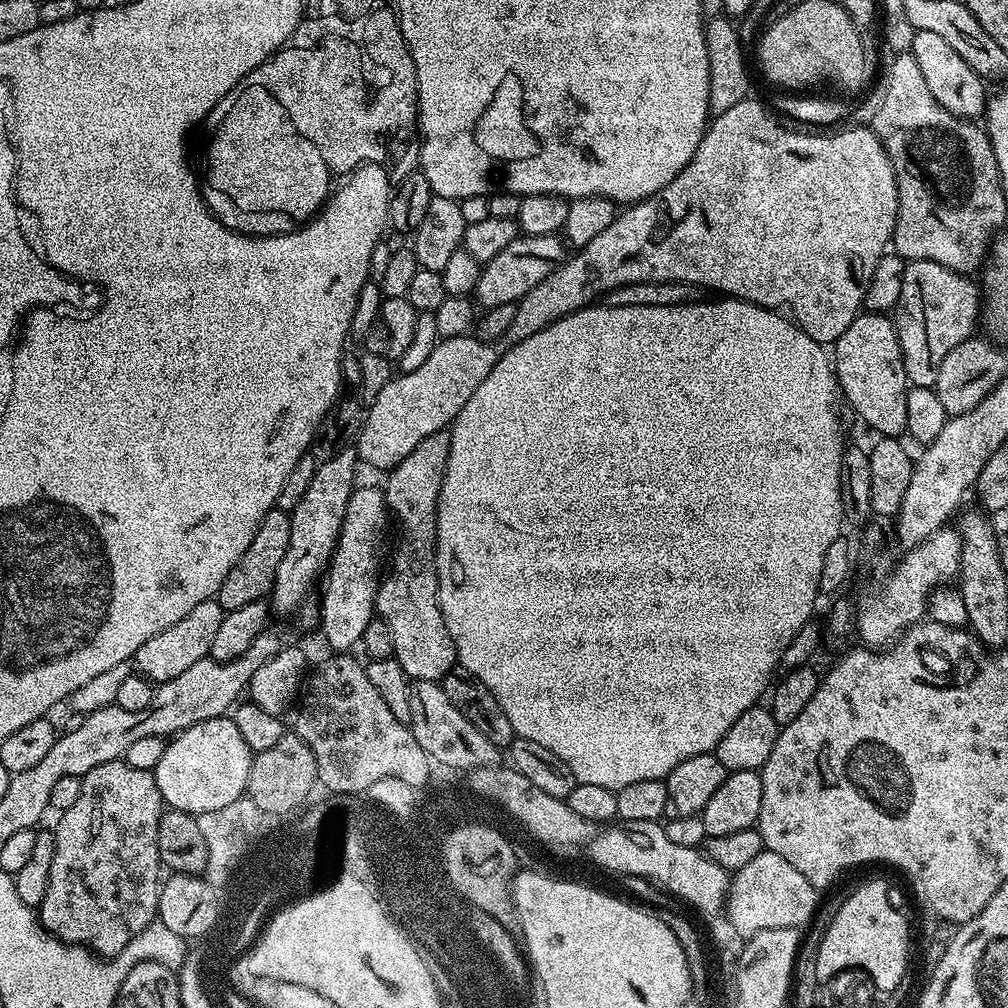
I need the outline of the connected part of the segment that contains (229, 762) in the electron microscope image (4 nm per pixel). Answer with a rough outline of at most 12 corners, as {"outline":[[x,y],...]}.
{"outline":[[227,715],[165,743],[169,809],[194,817],[247,793],[253,755]]}

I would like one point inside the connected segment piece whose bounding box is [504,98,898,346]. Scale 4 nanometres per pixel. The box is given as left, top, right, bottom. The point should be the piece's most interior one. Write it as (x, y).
(796, 223)

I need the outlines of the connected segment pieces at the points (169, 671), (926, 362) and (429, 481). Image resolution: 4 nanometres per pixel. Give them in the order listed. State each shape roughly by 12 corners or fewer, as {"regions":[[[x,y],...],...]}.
{"regions":[[[198,602],[174,626],[146,638],[135,671],[157,685],[208,651],[224,607]],[[938,262],[904,265],[894,323],[908,383],[935,388],[973,339],[982,288]],[[451,431],[382,484],[400,541],[376,595],[409,681],[457,667],[440,609],[436,511]]]}

